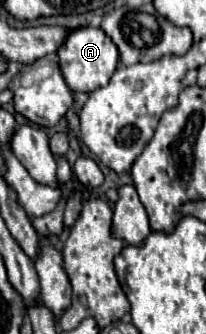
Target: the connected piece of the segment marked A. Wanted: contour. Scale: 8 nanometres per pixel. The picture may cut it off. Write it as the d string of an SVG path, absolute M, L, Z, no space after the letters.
M82 27L82 29L72 31L66 37L64 45L60 47L58 57L60 57L62 75L68 83L68 87L72 91L84 91L84 93L90 93L98 87L104 87L110 81L110 77L118 65L116 45L112 43L112 39L102 29L96 29L96 27Z

